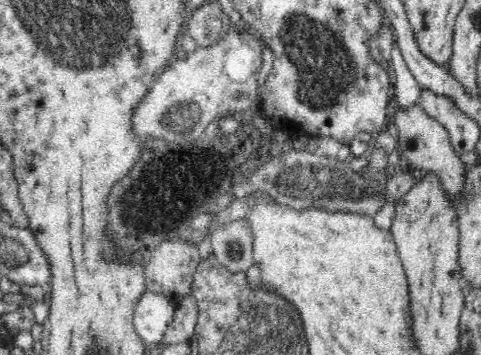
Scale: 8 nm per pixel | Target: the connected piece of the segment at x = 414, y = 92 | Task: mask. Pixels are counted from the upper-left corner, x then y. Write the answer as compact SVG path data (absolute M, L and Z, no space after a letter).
M393 37L391 61L396 74L396 83L394 84L395 99L398 107L409 107L415 104L416 100L422 94L423 86L415 79L405 63L401 50L398 48L397 40Z

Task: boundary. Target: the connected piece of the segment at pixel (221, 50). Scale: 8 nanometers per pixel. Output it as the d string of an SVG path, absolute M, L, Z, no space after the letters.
M232 24L223 40L210 46L197 47L187 54L185 59L173 58L167 63L155 81L150 85L144 101L133 110L131 116L131 128L141 140L148 140L148 136L157 136L166 140L188 141L198 140L203 130L210 121L218 121L228 114L236 114L239 117L248 110L258 110L260 95L257 95L258 71L262 65L262 48L253 34L245 32L245 28L239 34L239 30Z

